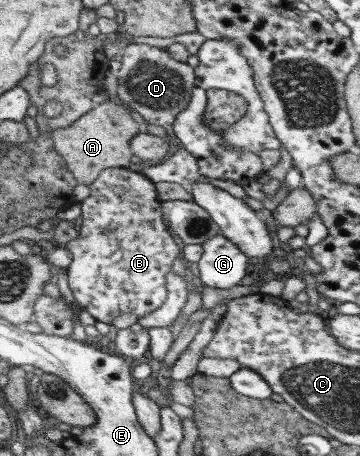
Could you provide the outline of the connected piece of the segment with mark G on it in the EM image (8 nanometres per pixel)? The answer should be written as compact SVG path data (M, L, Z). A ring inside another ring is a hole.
M216 233L203 244L204 254L198 262L200 278L203 285L212 288L232 288L234 284L238 284L238 280L246 274L246 264L250 264L250 260L246 260L244 252L236 247L236 244L228 240L224 235Z

